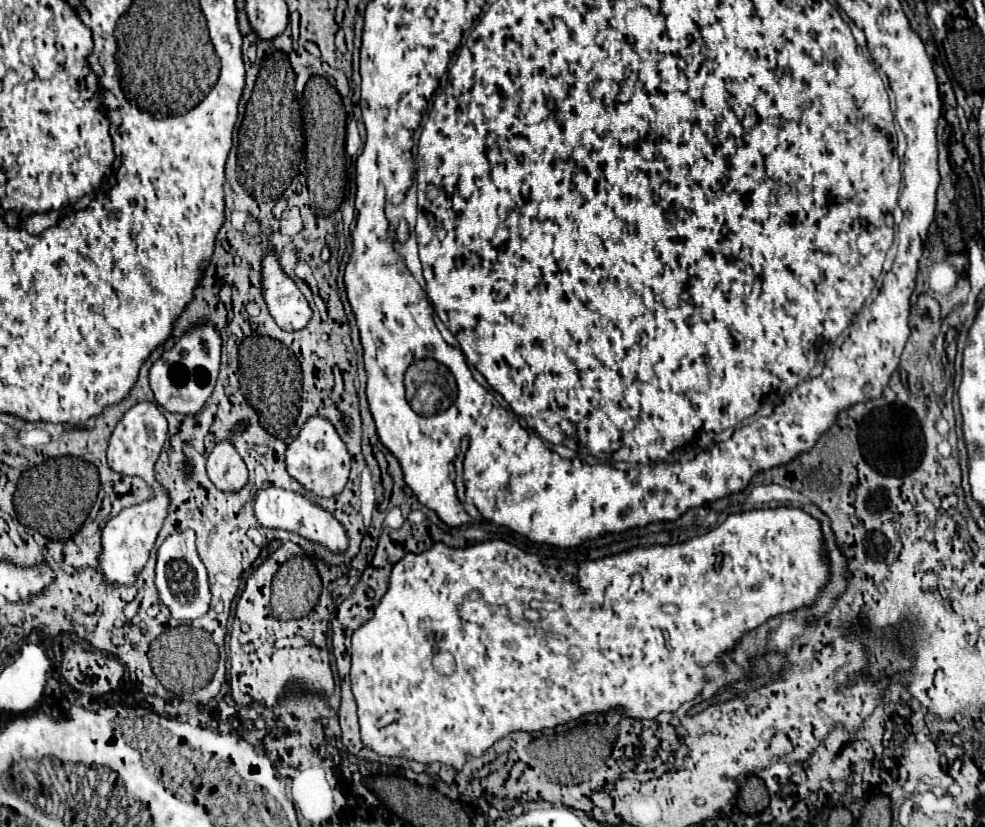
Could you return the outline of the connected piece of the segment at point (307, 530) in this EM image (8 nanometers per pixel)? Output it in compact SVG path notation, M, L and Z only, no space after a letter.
M266 488L256 494L256 518L266 528L292 530L308 540L314 540L314 542L326 546L332 552L344 552L348 548L348 536L346 536L344 528L342 528L342 524L338 524L338 520L330 512L308 502L304 496L282 490L282 488Z

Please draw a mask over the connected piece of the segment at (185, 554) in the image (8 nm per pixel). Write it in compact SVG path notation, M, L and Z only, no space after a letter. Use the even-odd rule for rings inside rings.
M184 530L180 534L168 536L166 542L158 548L156 560L156 588L160 592L160 600L170 608L172 616L178 620L192 620L208 612L210 604L210 588L208 588L208 574L198 558L194 530Z

